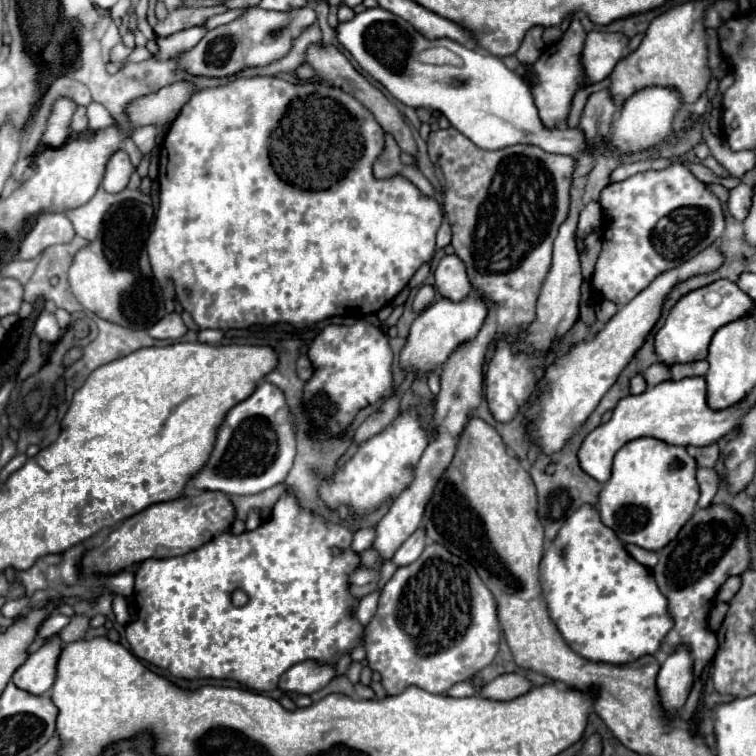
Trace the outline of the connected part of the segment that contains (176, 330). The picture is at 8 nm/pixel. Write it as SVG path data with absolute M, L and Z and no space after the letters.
M179 313L165 315L159 323L149 329L149 335L155 339L181 339L187 333L187 327Z

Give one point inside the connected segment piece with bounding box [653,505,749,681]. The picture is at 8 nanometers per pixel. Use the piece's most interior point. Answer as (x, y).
(712, 545)

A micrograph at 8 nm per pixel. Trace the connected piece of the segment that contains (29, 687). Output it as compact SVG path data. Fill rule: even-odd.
M59 635L49 637L39 651L31 653L27 661L13 673L13 683L19 689L25 689L35 695L43 695L51 689L55 673L57 673L57 651L61 651L63 643Z

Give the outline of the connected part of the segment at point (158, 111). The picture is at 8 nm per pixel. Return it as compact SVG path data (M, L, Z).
M175 83L169 87L159 89L153 95L141 97L133 101L127 107L129 121L133 125L165 125L169 123L185 105L185 101L191 97L191 85L189 83Z

